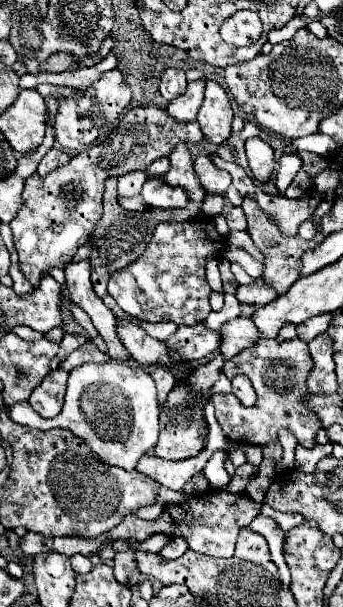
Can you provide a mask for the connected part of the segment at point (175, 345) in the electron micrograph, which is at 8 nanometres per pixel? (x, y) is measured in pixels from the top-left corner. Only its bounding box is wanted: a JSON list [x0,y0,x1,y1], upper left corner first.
[166,323,222,361]

